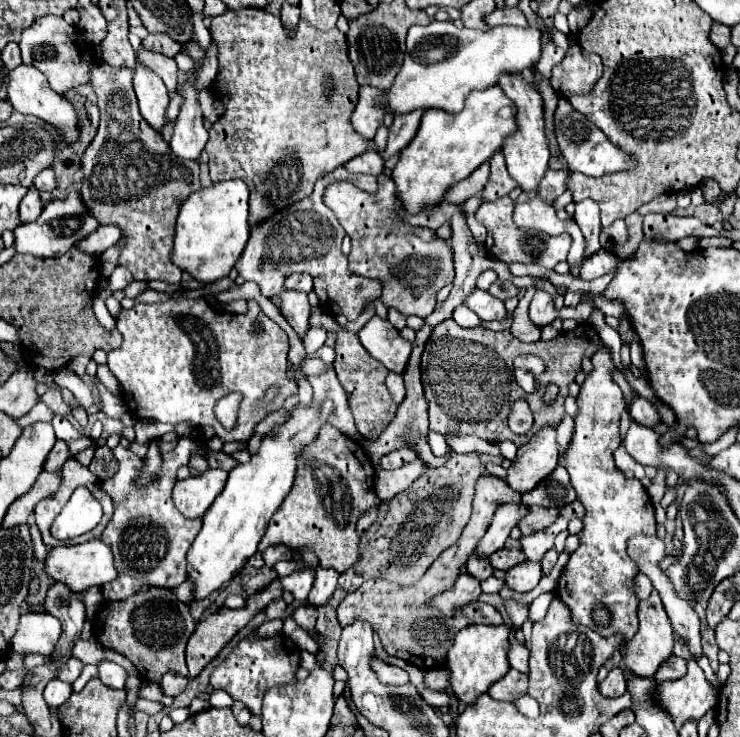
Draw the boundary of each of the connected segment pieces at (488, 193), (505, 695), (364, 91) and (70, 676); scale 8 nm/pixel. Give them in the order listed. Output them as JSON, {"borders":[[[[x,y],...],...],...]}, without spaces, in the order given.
{"borders":[[[[497,151],[493,157],[491,157],[491,175],[489,175],[489,181],[483,189],[483,201],[497,201],[499,197],[503,195],[509,195],[517,185],[515,179],[511,179],[511,175],[507,173],[507,167],[505,167],[505,159],[503,159],[503,153]]],[[[511,669],[487,693],[493,695],[493,699],[497,699],[497,701],[515,703],[519,697],[523,697],[527,693],[527,675],[521,675],[519,671]]],[[[361,87],[357,107],[351,113],[351,127],[371,141],[377,129],[383,125],[383,111],[375,105],[375,99],[381,95],[381,89],[375,87]]],[[[71,657],[69,659],[69,663],[65,663],[65,667],[61,667],[61,681],[65,681],[65,683],[69,683],[69,685],[73,685],[75,683],[75,679],[81,675],[81,671],[83,671],[83,663],[79,661],[79,659],[75,659],[75,657]]]]}

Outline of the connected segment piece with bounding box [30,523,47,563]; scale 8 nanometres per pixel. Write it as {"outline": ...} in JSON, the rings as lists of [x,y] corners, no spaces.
{"outline":[[[30,523],[30,534],[34,546],[35,557],[40,563],[44,563],[45,557],[47,556],[47,547],[44,545],[41,534],[35,523]]]}

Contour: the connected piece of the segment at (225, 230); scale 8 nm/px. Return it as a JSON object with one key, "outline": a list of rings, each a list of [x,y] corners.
{"outline":[[[239,179],[215,183],[207,189],[191,193],[179,207],[173,251],[169,255],[171,263],[177,265],[181,271],[187,271],[203,285],[227,277],[229,271],[235,267],[237,259],[241,257],[249,239],[247,197],[249,189]]]}

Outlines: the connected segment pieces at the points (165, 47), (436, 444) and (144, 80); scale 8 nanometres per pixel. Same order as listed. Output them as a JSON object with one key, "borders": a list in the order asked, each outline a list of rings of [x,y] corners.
{"borders":[[[[149,35],[143,41],[143,47],[149,51],[157,51],[165,57],[175,57],[181,51],[181,45],[173,43],[173,39],[169,39],[169,35]]],[[[429,430],[427,433],[427,441],[430,445],[431,451],[437,457],[441,457],[448,453],[449,446],[446,443],[445,436]]],[[[141,63],[135,67],[135,77],[133,77],[133,87],[139,99],[139,109],[143,119],[157,131],[167,123],[167,105],[169,105],[169,95],[165,83],[153,75],[153,71],[145,71]]]]}

